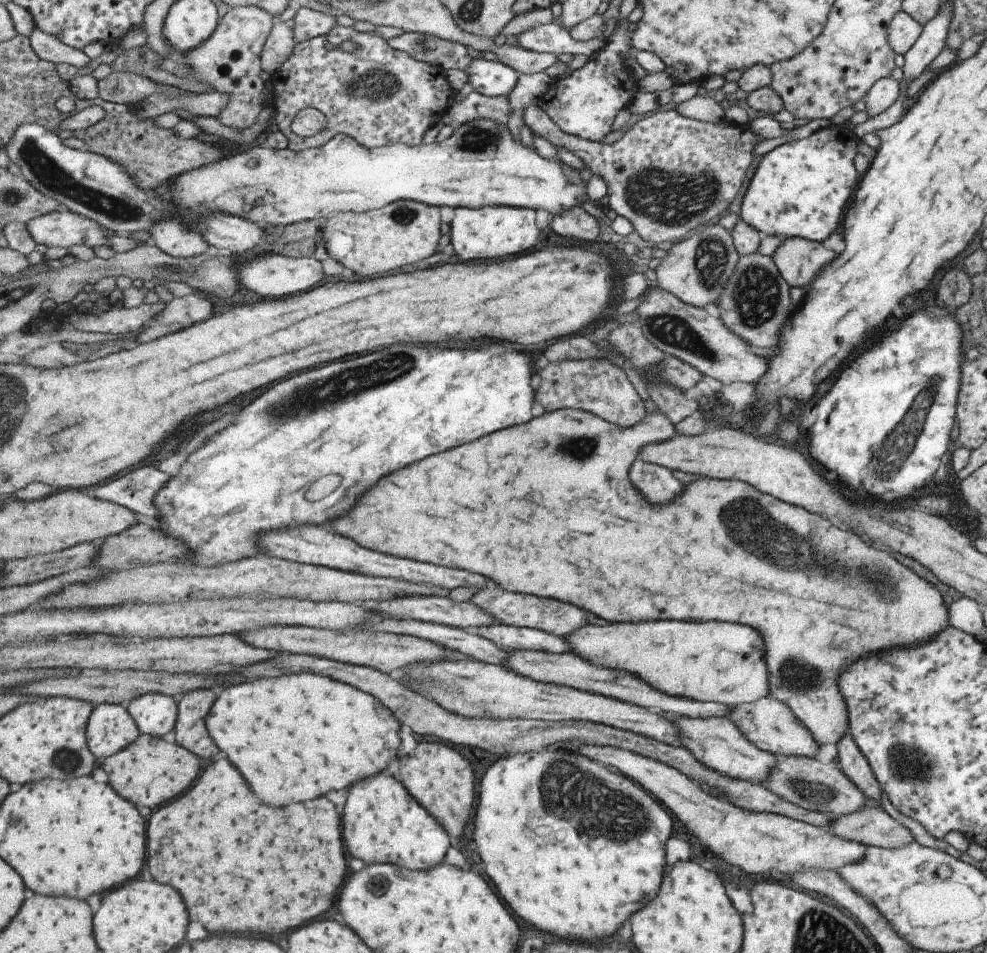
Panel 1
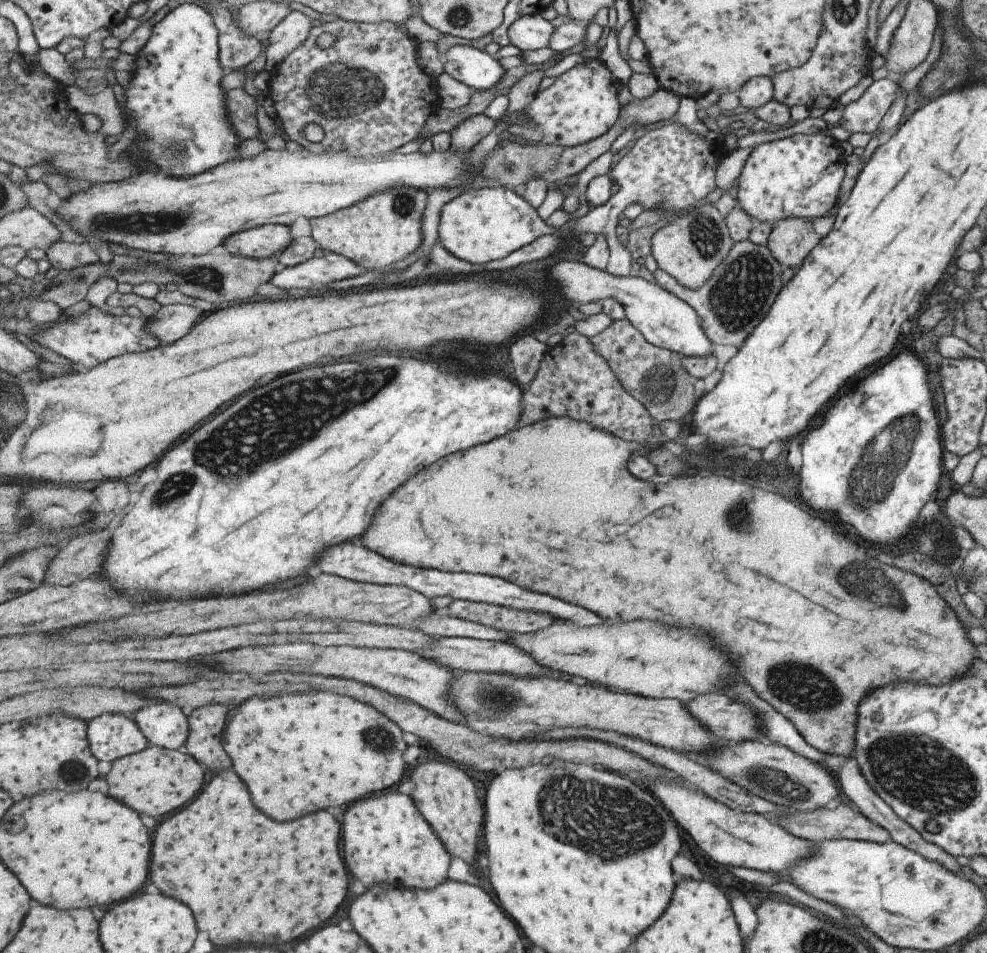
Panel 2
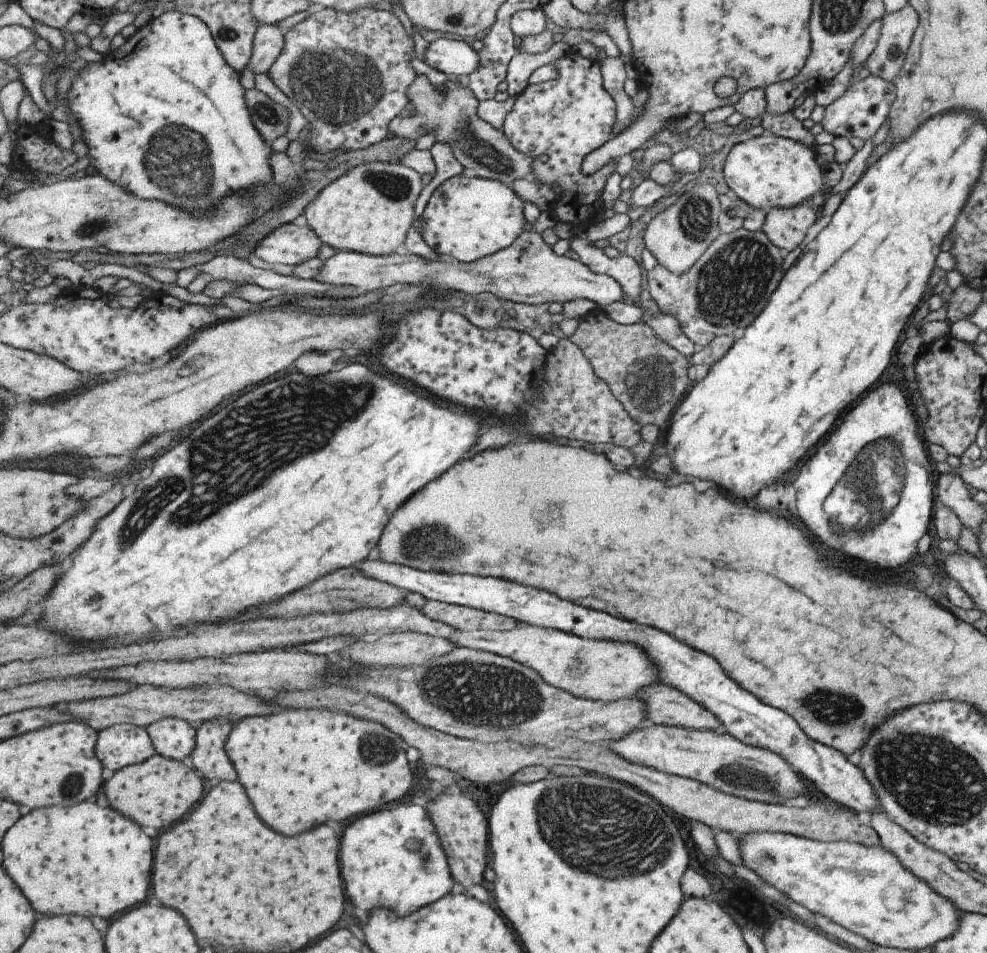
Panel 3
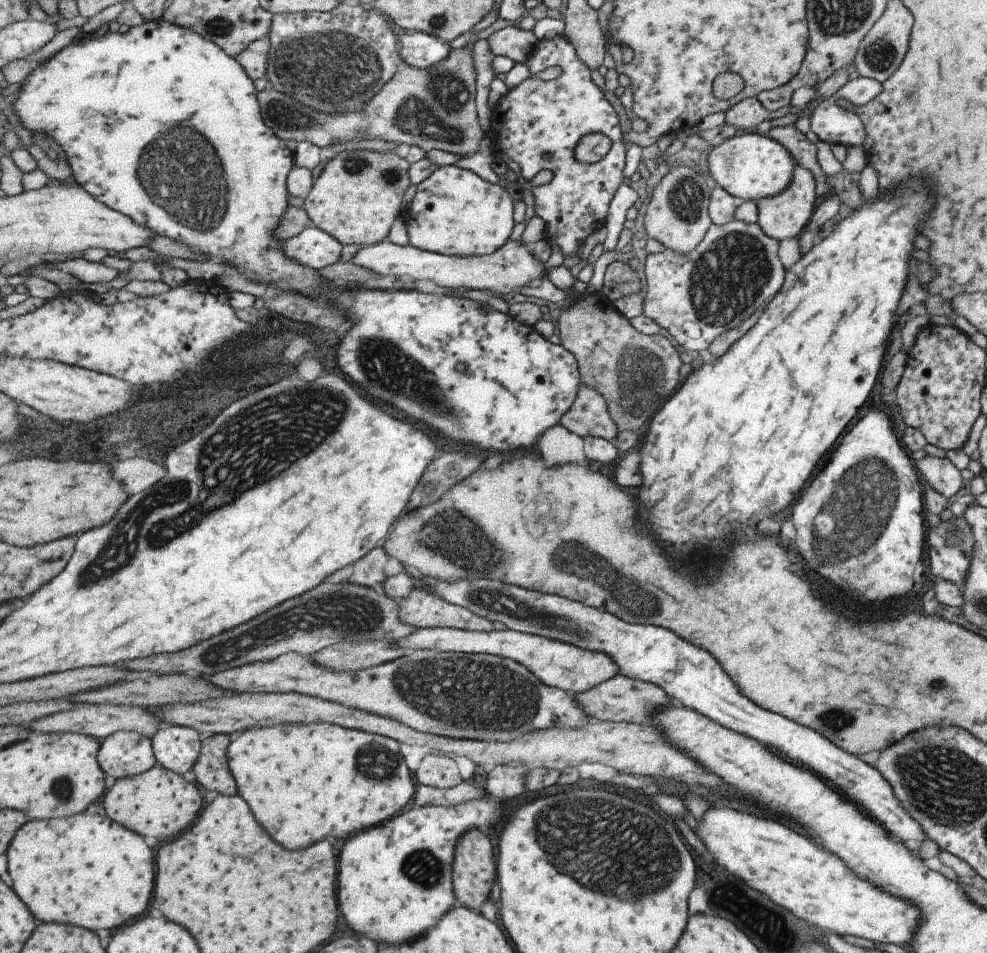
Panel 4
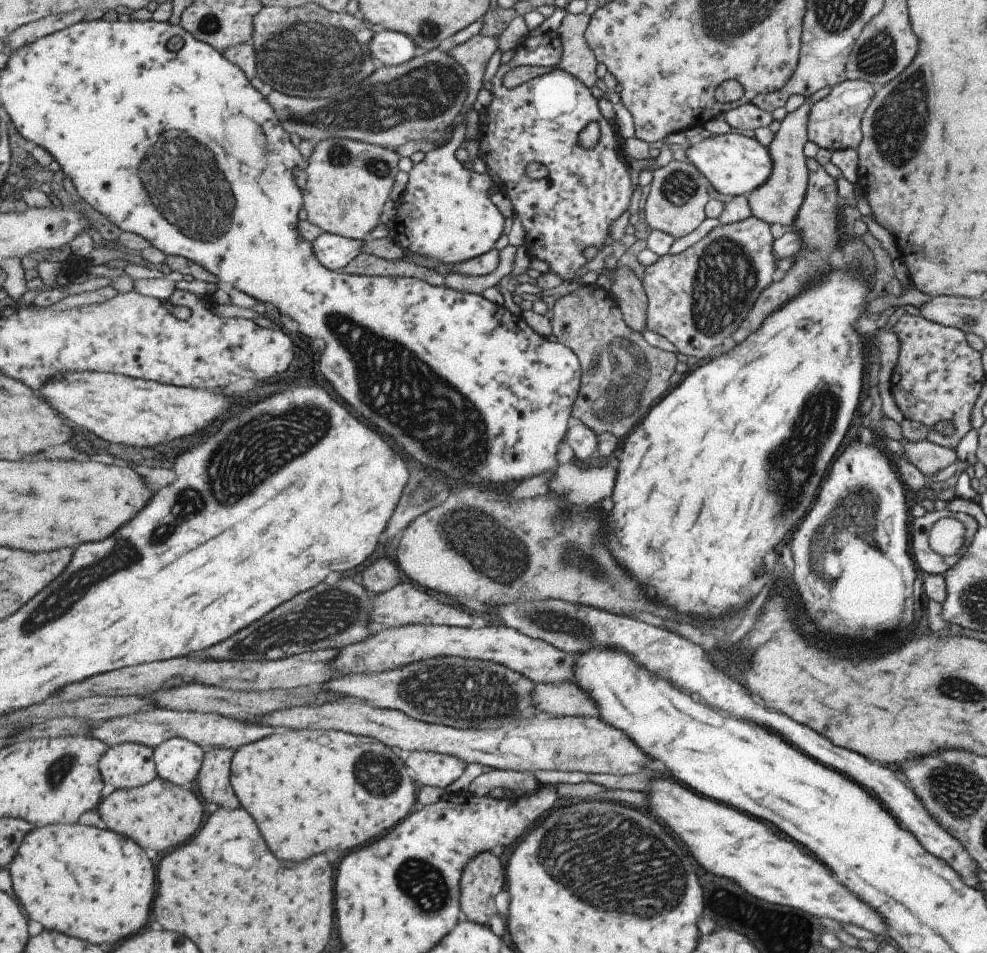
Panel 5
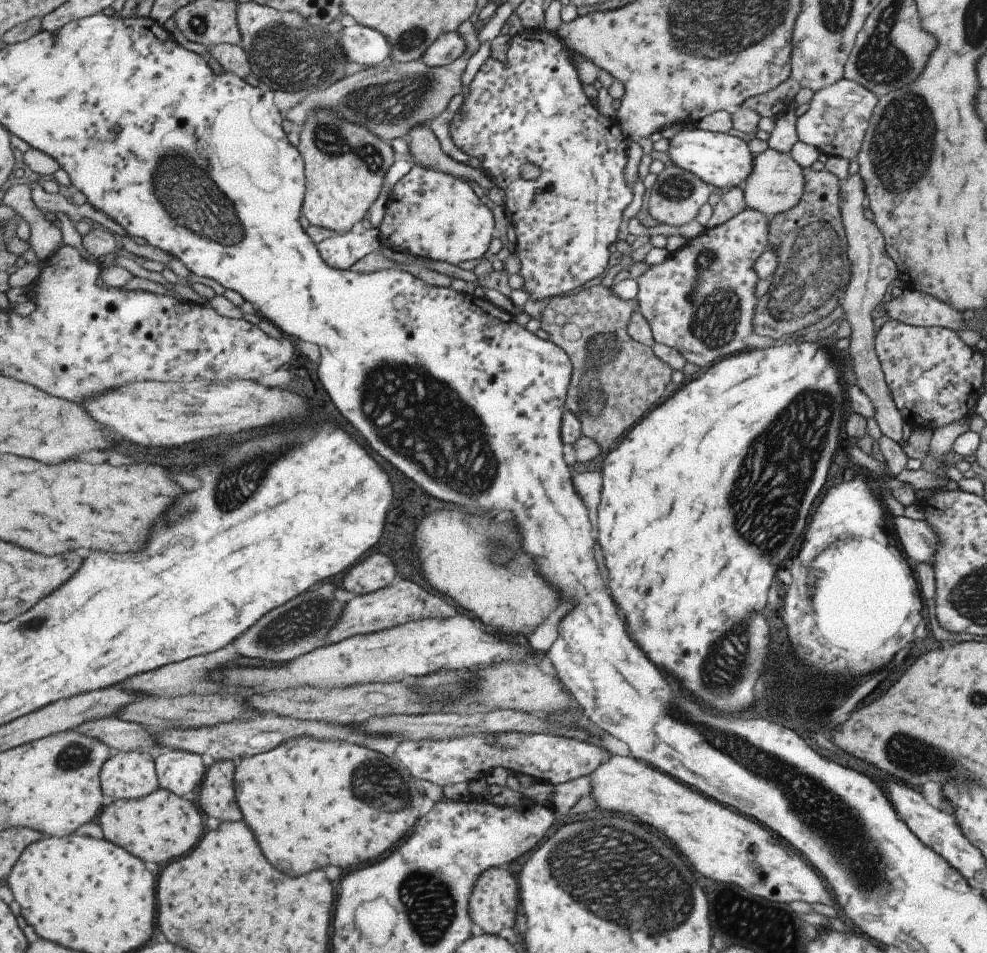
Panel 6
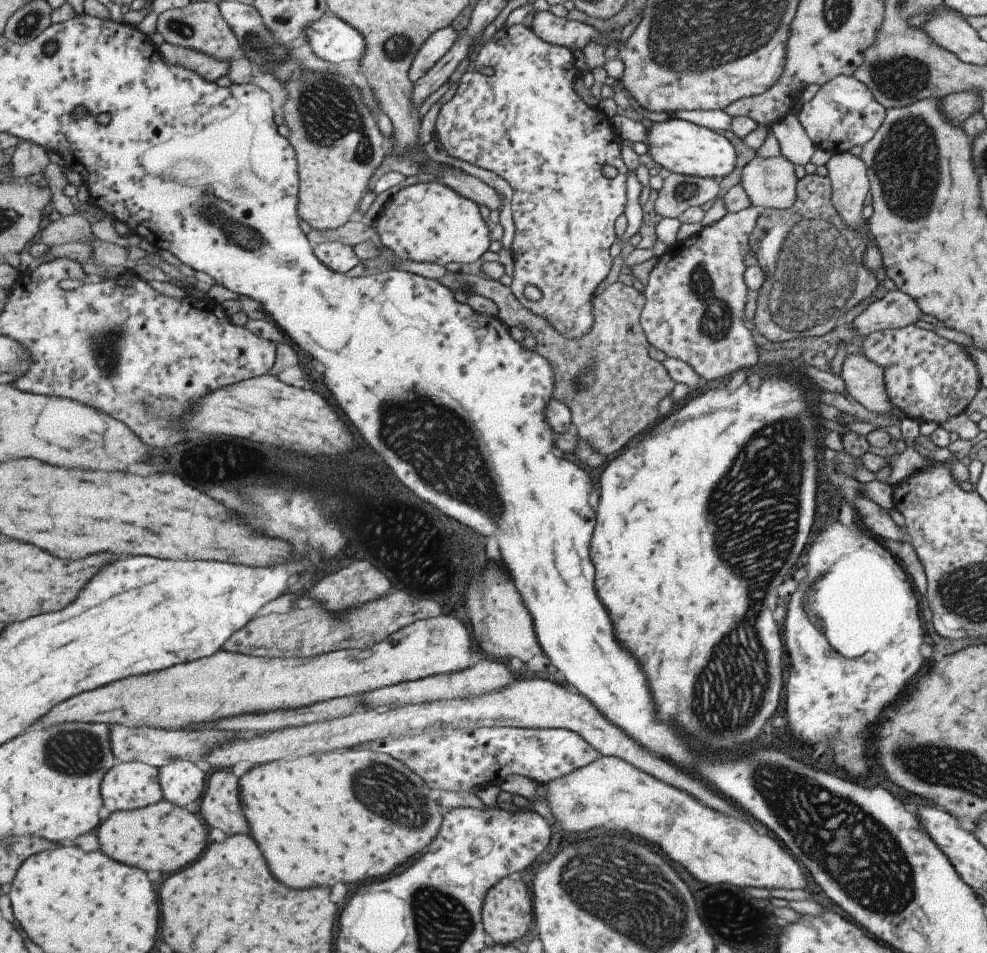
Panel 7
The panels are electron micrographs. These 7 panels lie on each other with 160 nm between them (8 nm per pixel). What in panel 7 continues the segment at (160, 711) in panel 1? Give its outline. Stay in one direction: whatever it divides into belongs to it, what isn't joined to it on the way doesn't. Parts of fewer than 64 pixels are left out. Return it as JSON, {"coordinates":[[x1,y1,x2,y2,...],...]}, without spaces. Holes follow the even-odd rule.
{"coordinates":[[182,760,161,767,160,784,164,789,164,798,179,806,197,802,205,792,205,767,204,764]]}

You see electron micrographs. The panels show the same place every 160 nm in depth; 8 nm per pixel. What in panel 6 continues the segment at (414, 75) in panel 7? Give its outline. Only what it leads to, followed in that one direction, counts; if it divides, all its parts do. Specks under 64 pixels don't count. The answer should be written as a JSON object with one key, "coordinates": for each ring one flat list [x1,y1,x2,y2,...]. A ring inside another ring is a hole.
{"coordinates":[[445,33,434,40,425,54,425,62,430,67,444,67,453,64,465,52,465,40,459,34]]}

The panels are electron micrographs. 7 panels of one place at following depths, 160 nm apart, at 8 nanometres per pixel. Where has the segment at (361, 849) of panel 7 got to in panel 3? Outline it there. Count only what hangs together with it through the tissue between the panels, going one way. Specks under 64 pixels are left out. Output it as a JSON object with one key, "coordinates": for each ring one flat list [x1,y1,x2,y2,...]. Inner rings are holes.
{"coordinates":[[317,708,317,710,289,710,289,712,283,712,283,714,277,714,277,716,269,716,269,718,247,718,247,720,241,720,233,726,233,731,229,734,229,740,225,746,226,751,229,754,229,758,233,756,233,762,237,764,237,772,239,772,239,782,245,786,245,790,249,792,249,798,255,800,255,806,257,806,257,814,271,826,271,828,277,828,277,832,285,834,285,836,299,836,311,828,317,828,321,824,327,824,331,820,335,822,345,822,349,818,355,818,355,816,361,816,361,814,367,814,367,812,375,812,379,808,383,808,385,804,392,805,396,802,402,802,407,794,410,793,413,788,413,772,411,772,411,764,407,760,405,750,406,742,401,736,391,732,387,726,379,724,379,722,371,722,371,720,363,720,363,718,355,718,347,712,338,712,335,710,329,710,329,708]]}

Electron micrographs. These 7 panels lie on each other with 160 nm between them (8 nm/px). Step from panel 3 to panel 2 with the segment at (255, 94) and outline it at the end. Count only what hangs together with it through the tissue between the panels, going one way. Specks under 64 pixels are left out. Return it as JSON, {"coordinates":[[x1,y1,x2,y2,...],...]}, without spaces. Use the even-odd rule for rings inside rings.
{"coordinates":[[237,88,227,91,227,108,229,122,242,139,252,139,259,136,257,120,263,116,257,100,247,90]]}

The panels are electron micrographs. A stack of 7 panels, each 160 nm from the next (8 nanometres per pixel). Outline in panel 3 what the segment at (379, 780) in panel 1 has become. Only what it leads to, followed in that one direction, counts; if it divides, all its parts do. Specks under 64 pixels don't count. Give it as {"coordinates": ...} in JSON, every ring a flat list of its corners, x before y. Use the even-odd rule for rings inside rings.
{"coordinates":[[422,801,393,803,393,806,361,816,349,826,341,846,341,866,345,872,345,888,353,904,371,914,377,908,394,909,401,917,417,912,427,904,441,900,455,888,452,868,448,863,439,833]]}

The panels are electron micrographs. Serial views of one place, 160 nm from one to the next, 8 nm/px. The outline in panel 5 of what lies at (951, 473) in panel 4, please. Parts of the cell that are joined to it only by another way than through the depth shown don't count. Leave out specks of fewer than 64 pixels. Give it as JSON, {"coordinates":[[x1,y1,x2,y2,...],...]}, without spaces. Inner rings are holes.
{"coordinates":[[903,438,898,442,903,448,903,456,927,479,957,459,953,449,933,444,926,438,917,442]]}

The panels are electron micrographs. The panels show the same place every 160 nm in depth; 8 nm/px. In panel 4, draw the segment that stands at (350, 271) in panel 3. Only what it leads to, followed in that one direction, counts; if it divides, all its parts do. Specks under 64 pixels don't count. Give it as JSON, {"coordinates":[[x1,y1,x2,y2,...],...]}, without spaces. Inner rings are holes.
{"coordinates":[[385,239,380,243,361,248,351,261,360,267,374,270,381,276,426,278,447,288,459,288,459,286,473,290,486,288,500,294,517,293,519,288,528,286,533,280,537,278,543,280,548,270,543,266,544,263,539,262,531,254,531,245,523,245,519,241,510,240,503,247,488,255,449,256,420,249,411,244,401,246]]}

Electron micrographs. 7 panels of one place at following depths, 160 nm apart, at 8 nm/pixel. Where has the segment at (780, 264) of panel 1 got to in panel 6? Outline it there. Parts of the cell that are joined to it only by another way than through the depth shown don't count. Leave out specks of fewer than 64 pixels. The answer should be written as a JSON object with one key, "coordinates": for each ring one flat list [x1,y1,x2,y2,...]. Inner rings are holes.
{"coordinates":[[767,149,753,158,750,173,743,180,742,195,747,209,759,211,763,216,773,216,788,211,799,202,803,190,802,168,790,155]]}

